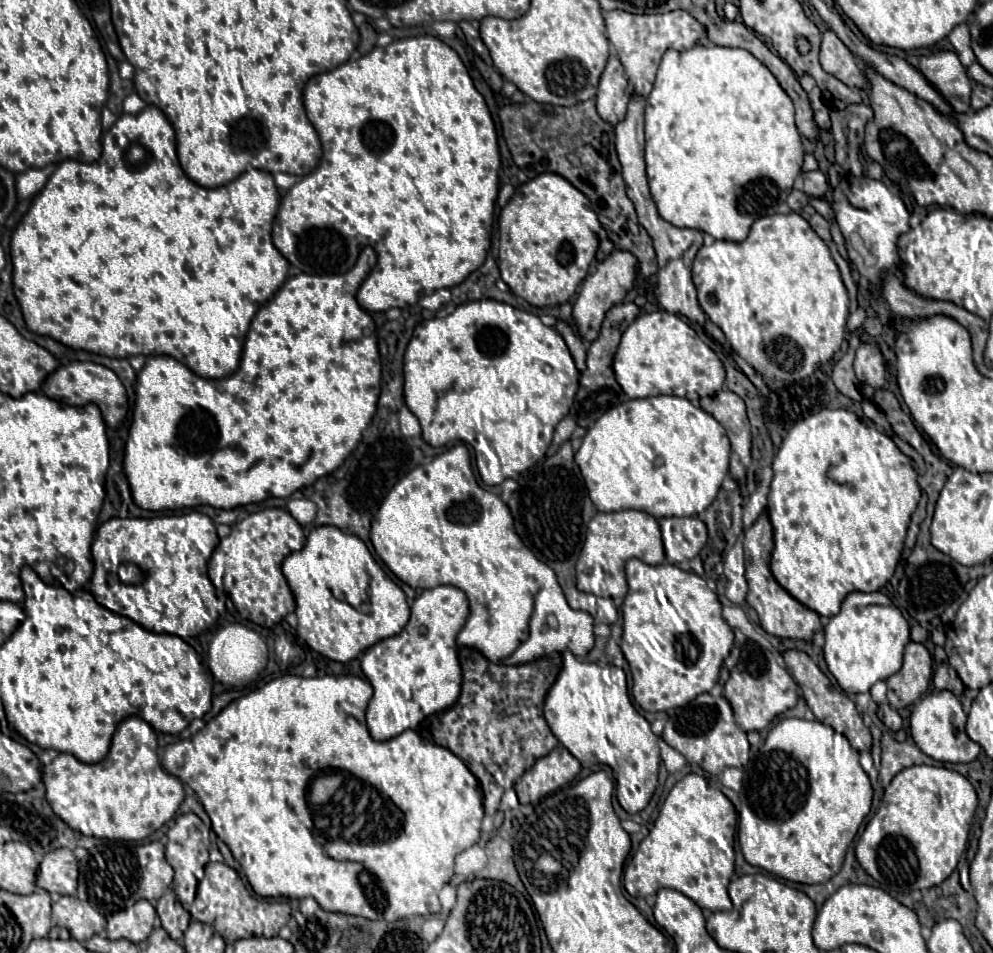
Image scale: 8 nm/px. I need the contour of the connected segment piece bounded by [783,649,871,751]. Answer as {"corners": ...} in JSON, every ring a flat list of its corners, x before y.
{"corners":[[789,649,789,651,783,653,783,659,785,659,785,665,789,667,789,671,793,673,795,681,797,681,799,687,803,689,803,697,805,697,809,709,813,711,813,715,815,715,821,723,825,723,825,725,833,727,837,733,845,735,845,737,849,739,849,743,851,743,853,749,857,749,857,751,869,751,869,749,871,749,871,733,869,733,869,729,863,725,863,719,861,719,861,715,857,713,855,703,853,703,845,693,833,689,831,681,829,681,829,679,825,677,825,673,809,659,807,653,797,651,797,649]]}

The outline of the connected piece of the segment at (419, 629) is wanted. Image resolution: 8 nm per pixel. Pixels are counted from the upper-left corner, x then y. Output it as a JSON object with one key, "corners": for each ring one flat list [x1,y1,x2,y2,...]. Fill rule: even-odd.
{"corners":[[439,585,425,589,411,607,411,619,397,637,387,637,371,645,361,657,361,669,373,685,373,699,367,707,367,727,375,741,387,741,401,735,405,729,415,729,425,717,443,711,455,703,461,691,461,667,457,659,455,637,465,625,469,615,469,603,461,589,453,585]]}

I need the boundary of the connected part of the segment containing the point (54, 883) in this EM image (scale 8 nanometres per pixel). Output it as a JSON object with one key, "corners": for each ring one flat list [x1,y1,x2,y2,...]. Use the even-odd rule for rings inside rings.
{"corners":[[61,847,61,849,49,851,43,857,37,873,37,885,49,893,75,895,77,875,79,875,79,867,73,851]]}

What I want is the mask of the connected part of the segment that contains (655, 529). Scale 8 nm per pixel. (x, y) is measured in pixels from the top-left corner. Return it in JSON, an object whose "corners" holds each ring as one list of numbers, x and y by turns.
{"corners":[[617,511,617,513,597,513,589,521,587,539,577,559,577,587,579,591,593,593,597,597,625,597,627,579,625,563,637,557,649,565,665,563,665,551,661,541,661,531,649,513,643,511]]}

